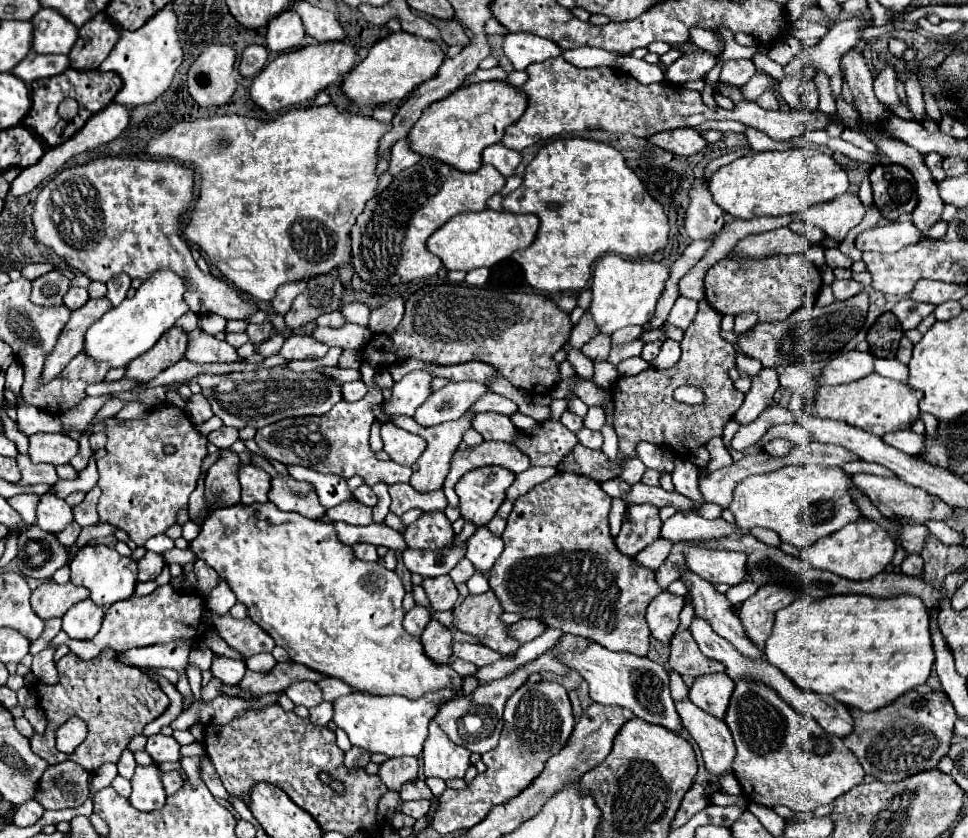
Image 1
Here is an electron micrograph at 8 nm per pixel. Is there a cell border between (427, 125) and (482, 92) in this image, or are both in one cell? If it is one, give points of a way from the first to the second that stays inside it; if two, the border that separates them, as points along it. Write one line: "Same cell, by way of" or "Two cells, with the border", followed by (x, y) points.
Same cell, by way of (458, 112)

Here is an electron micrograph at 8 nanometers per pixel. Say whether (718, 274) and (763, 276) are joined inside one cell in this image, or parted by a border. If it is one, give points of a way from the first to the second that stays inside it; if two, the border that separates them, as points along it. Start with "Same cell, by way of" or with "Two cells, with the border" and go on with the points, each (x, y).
Same cell, by way of (734, 289)

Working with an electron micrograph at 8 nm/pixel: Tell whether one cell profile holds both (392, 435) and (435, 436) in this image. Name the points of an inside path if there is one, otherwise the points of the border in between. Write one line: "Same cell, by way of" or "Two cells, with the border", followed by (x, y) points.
Two cells, with the border (390, 422), (411, 433), (420, 435), (426, 441), (425, 452), (411, 468)

